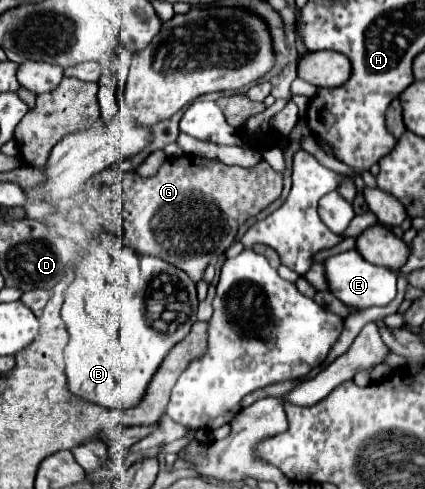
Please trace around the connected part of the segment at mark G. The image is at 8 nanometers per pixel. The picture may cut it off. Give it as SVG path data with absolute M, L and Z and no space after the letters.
M182 154L166 158L160 170L150 178L126 172L122 186L124 186L124 244L138 254L150 254L160 260L166 260L168 264L186 272L194 282L200 282L206 266L232 246L238 228L280 196L282 174L272 170L264 160L260 160L254 168L240 168L220 164L218 160L204 160L200 156Z

